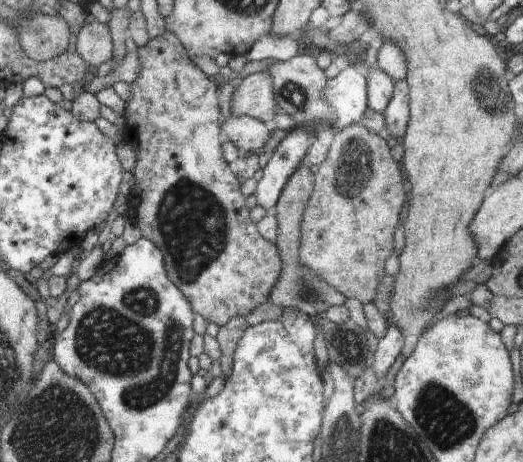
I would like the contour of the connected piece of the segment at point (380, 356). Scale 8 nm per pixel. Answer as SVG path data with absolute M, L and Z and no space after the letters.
M389 323L385 336L377 341L377 349L371 352L374 359L369 365L373 367L377 376L381 377L386 375L387 370L393 366L395 359L400 355L404 347L404 336L395 323Z

